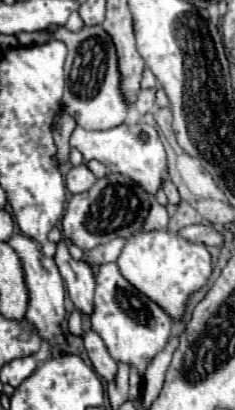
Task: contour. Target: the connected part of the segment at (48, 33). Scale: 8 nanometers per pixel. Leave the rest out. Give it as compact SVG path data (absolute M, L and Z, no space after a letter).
M58 26L56 30L38 30L38 32L20 32L16 34L22 46L40 46L50 40L60 40L68 48L66 56L66 90L64 100L66 112L74 116L78 126L88 130L108 130L124 124L130 104L124 98L120 88L122 76L118 70L118 54L112 38L102 26L84 26L80 32L70 32L66 26Z

